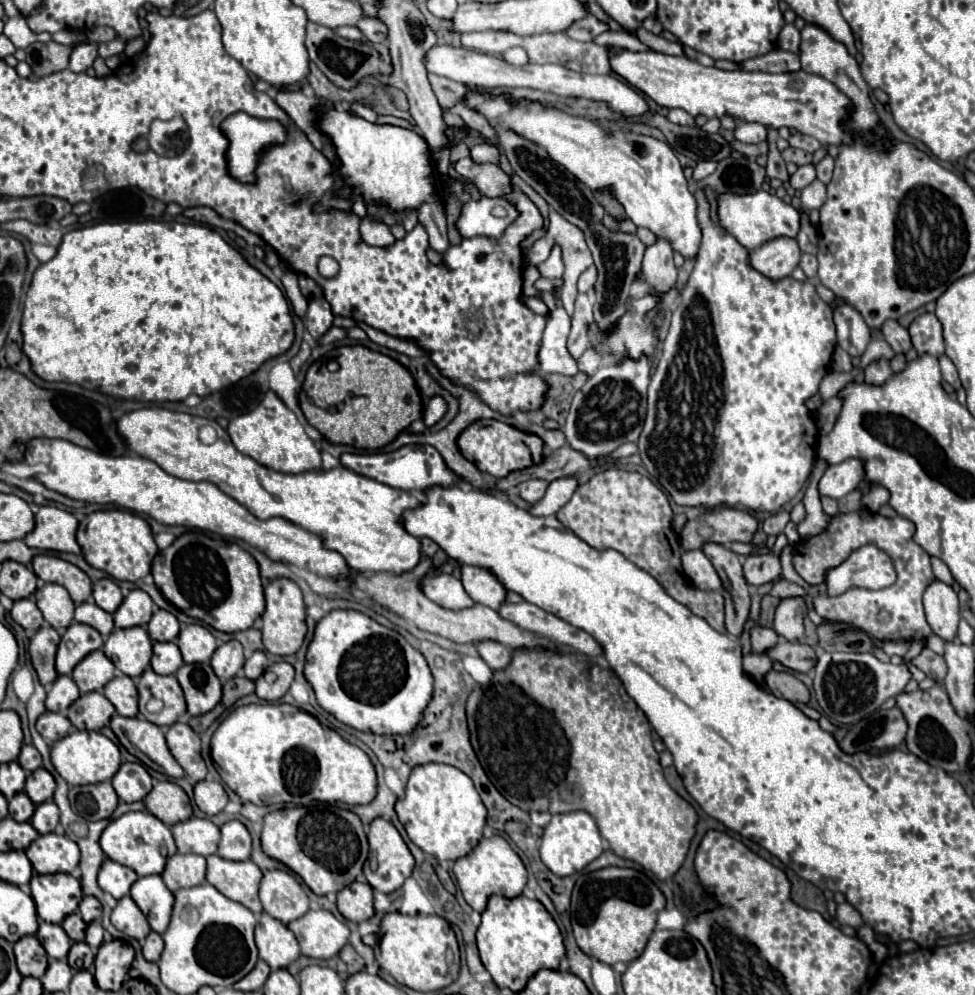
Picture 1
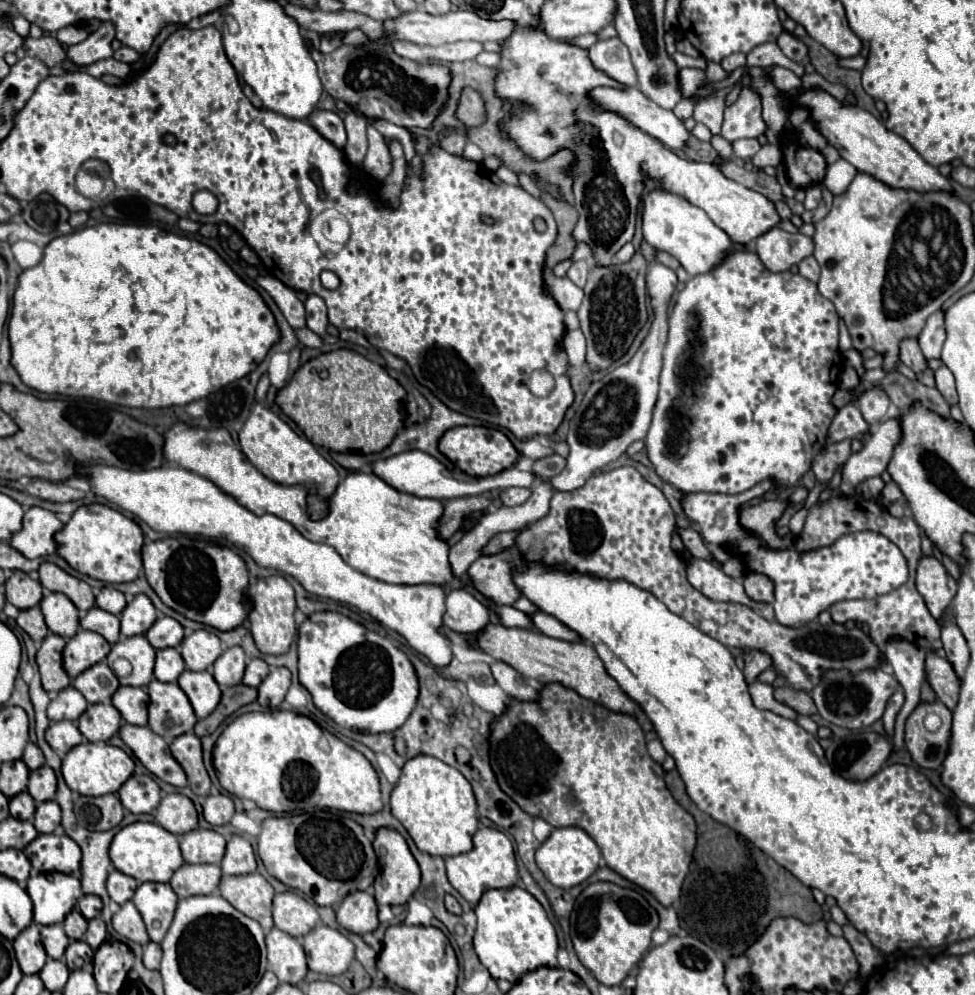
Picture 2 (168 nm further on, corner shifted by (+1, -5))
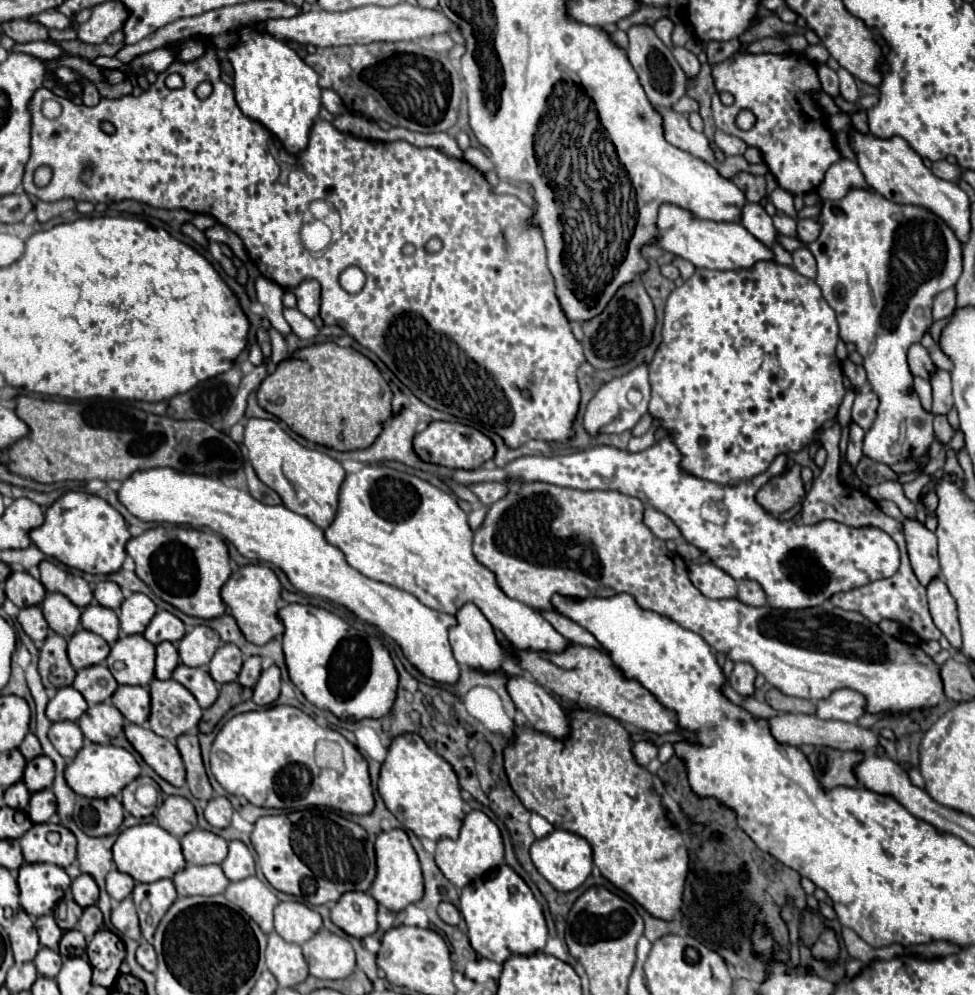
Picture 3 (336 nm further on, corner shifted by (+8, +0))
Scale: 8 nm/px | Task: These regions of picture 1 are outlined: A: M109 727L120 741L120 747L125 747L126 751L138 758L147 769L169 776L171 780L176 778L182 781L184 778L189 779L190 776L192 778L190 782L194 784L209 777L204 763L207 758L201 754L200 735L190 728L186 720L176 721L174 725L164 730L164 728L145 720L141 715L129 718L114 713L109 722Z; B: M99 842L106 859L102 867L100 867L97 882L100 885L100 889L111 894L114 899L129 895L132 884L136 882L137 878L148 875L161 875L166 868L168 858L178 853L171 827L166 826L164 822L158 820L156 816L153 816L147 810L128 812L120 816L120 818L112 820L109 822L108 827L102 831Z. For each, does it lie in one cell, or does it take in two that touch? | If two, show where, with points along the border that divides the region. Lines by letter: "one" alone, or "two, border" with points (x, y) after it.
A: two, border (165, 730), (164, 739), (169, 752), (183, 769), (185, 777)
B: two, border (106, 858), (130, 867), (139, 876)

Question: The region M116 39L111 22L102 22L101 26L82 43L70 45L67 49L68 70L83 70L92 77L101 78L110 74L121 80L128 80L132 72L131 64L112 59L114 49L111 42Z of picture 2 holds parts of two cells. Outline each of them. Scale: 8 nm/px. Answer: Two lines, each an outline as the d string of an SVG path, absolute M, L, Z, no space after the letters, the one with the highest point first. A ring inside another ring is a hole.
M102 22L101 26L82 43L70 45L67 49L68 63L76 67L87 67L103 59L112 57L114 49L111 42L116 39L111 22Z
M112 57L97 61L97 63L87 67L76 67L72 64L69 64L68 70L83 70L95 78L101 78L102 75L110 74L114 75L115 77L119 77L121 80L128 80L128 78L130 78L131 74L133 73L131 64L125 63L124 61L117 61L117 59L112 59Z

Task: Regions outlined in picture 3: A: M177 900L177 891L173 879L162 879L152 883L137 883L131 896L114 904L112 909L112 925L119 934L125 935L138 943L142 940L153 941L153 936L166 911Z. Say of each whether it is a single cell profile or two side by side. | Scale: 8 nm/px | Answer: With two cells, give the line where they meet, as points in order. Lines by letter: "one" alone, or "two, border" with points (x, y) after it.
A: two, border (131, 896), (138, 918), (143, 939)

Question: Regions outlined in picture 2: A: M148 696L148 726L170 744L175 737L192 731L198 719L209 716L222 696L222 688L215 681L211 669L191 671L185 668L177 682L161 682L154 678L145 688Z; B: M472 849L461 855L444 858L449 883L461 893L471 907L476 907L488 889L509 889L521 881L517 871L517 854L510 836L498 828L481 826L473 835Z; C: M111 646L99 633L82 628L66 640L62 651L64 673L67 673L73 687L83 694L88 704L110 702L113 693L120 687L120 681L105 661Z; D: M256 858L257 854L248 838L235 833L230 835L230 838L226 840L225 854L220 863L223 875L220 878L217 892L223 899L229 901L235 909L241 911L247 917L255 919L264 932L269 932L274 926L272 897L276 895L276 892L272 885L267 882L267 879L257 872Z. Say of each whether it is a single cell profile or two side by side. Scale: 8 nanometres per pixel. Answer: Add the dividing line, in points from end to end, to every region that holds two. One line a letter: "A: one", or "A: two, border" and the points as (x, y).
A: two, border (177, 682), (179, 688), (187, 697), (192, 711), (198, 718)
B: one
C: two, border (104, 661), (100, 660), (85, 668), (72, 682)
D: two, border (256, 871), (242, 874), (223, 874)

